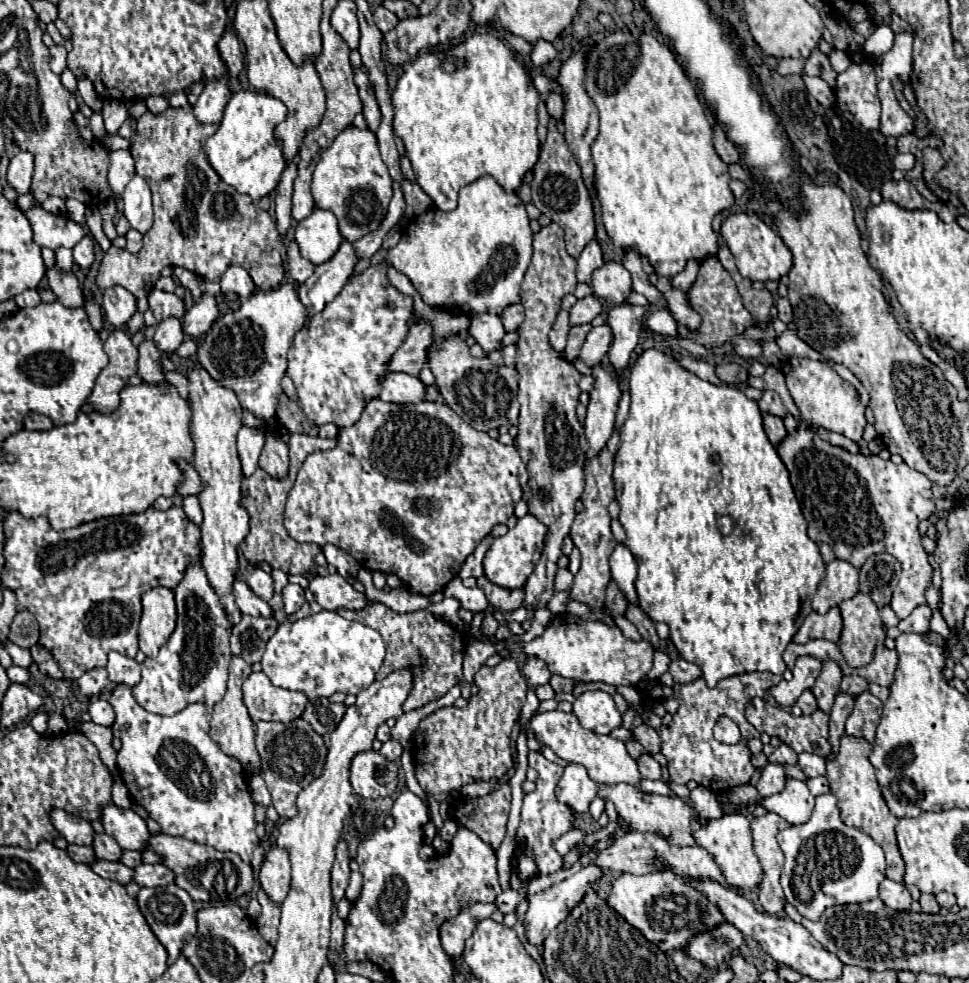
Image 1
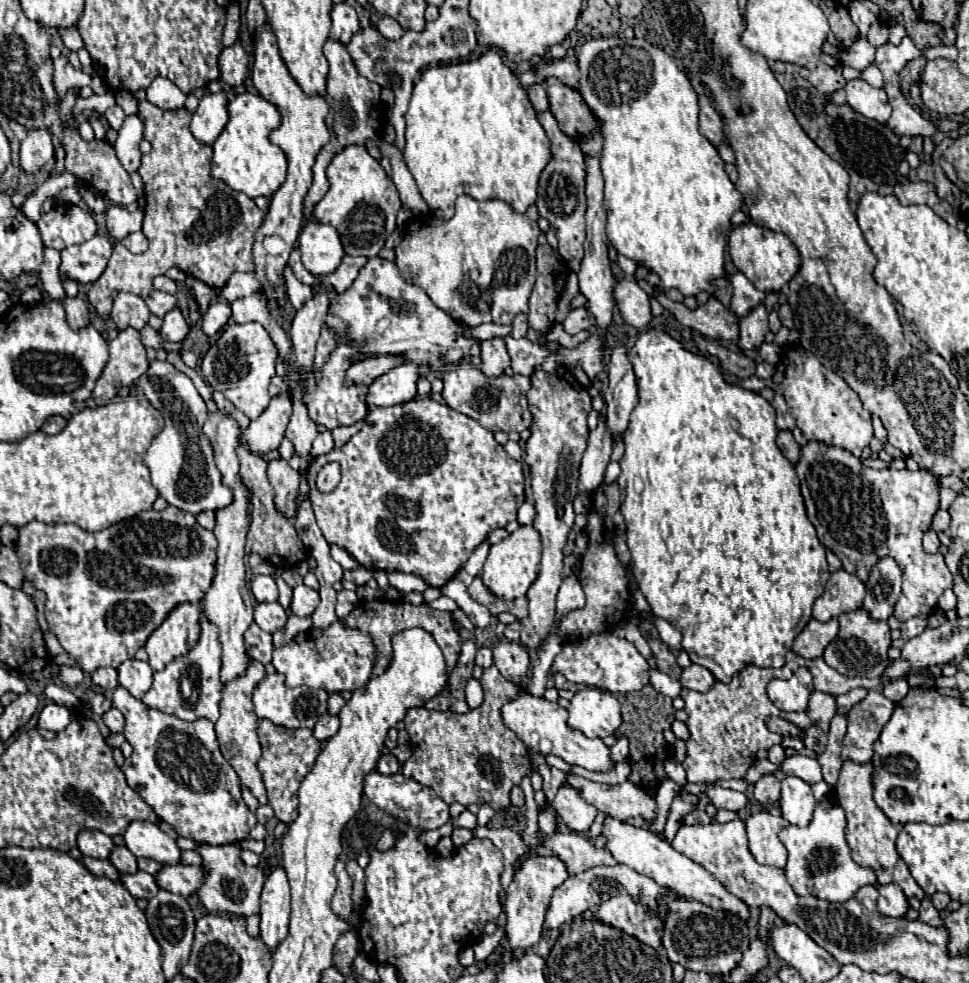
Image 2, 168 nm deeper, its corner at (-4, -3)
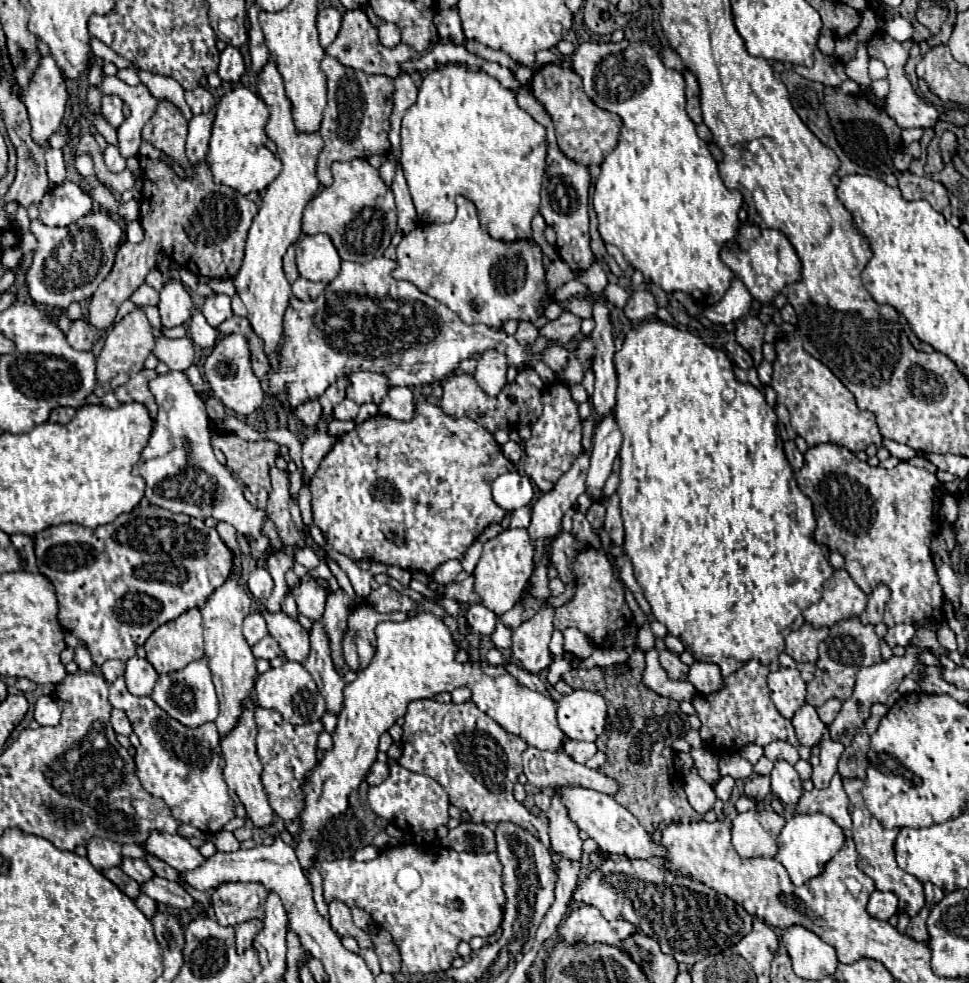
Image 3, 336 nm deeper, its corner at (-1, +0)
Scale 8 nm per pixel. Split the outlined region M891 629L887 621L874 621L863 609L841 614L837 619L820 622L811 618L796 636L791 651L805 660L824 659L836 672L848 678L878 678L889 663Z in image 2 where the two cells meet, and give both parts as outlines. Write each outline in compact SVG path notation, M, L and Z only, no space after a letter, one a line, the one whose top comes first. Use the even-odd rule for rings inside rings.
M863 609L838 616L839 630L836 638L826 646L822 659L836 672L848 678L878 678L889 663L891 629L887 621L874 621Z
M811 618L808 625L796 636L791 651L805 660L820 658L826 646L836 638L838 630L838 619L820 622Z

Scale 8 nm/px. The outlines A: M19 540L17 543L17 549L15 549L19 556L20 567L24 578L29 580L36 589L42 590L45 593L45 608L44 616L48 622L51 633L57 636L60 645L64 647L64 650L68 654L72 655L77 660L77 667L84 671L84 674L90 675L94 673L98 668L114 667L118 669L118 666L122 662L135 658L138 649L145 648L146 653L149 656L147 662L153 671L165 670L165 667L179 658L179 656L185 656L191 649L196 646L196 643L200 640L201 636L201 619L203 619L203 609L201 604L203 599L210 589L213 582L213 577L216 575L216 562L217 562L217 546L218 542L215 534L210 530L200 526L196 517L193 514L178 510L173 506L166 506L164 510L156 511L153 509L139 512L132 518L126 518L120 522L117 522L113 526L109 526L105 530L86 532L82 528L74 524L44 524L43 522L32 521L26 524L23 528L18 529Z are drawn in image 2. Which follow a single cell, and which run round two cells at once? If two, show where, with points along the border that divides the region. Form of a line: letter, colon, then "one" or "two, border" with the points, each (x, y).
A: two, border (199, 606), (189, 602), (180, 603), (147, 638), (144, 646)

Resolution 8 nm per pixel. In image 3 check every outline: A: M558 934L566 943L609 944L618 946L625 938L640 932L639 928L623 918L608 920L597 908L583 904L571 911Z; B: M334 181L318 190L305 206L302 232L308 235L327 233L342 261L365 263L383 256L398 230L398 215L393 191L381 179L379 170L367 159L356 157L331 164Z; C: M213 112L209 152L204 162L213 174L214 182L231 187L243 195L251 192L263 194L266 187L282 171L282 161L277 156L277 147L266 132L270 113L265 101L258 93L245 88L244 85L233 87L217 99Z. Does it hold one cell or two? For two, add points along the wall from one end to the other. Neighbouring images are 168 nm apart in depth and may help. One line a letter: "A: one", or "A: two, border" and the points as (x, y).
A: one
B: one
C: one

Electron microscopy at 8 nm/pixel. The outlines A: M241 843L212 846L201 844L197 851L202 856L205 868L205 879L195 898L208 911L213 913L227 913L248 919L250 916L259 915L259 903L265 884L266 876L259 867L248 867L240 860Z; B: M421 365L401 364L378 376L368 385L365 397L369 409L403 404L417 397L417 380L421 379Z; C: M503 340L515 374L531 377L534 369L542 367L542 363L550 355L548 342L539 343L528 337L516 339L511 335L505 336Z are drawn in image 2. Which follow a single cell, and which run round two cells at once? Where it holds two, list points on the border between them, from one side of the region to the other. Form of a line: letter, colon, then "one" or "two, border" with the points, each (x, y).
A: one
B: one
C: one

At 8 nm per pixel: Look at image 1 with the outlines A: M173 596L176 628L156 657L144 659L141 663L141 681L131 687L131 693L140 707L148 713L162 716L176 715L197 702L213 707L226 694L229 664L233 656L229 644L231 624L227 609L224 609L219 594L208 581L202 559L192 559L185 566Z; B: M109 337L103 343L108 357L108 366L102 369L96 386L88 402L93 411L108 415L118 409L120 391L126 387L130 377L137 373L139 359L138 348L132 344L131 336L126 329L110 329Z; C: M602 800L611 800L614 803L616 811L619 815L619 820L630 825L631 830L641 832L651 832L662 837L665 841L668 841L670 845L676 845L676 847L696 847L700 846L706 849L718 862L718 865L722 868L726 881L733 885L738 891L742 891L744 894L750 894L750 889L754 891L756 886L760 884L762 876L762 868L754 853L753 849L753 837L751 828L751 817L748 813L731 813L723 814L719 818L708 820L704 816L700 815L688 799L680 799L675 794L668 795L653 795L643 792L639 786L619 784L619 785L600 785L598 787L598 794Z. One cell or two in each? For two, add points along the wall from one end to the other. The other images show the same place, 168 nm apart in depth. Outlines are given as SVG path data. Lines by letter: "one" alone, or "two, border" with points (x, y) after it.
A: one
B: one
C: two, border (709, 820), (694, 833), (697, 845)

